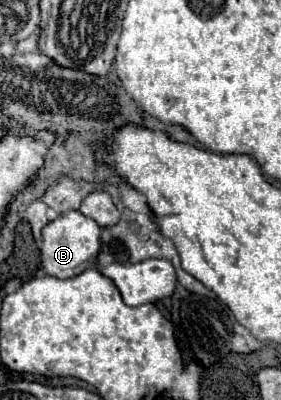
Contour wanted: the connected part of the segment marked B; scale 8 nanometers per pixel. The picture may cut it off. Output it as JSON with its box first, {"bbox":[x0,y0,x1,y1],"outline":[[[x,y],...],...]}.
{"bbox":[40,209,100,279],"outline":[[[76,209],[62,213],[42,229],[40,259],[46,275],[58,277],[58,279],[76,277],[78,273],[94,265],[98,251],[100,251],[100,225]]]}

